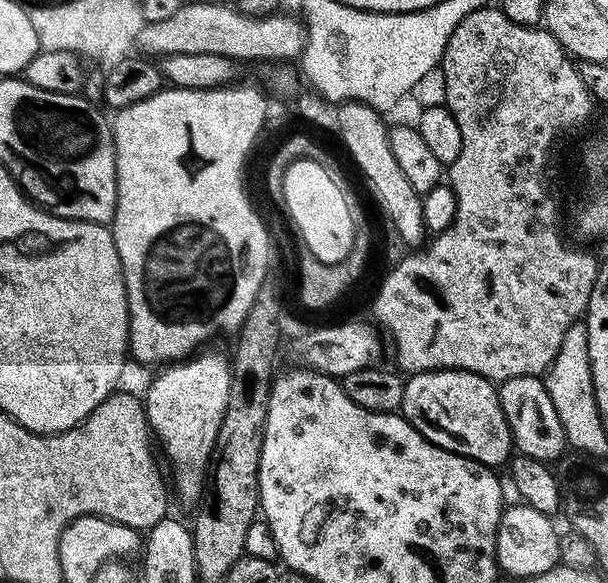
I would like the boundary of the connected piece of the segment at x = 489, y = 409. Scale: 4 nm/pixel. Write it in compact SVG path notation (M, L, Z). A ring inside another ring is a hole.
M419 371L405 379L405 392L400 414L427 441L439 445L456 455L474 459L485 467L494 469L508 464L514 454L513 438L503 413L498 388L492 382L470 371Z

